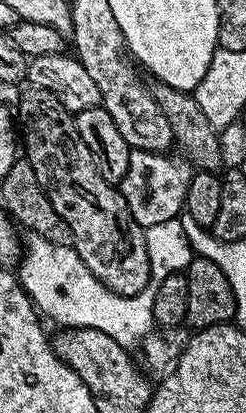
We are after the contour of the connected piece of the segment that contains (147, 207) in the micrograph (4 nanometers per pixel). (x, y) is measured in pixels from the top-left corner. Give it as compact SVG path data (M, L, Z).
M150 151L129 152L129 164L123 181L119 184L121 196L127 201L127 209L142 229L160 225L182 214L191 167L184 158L173 153L151 153Z

